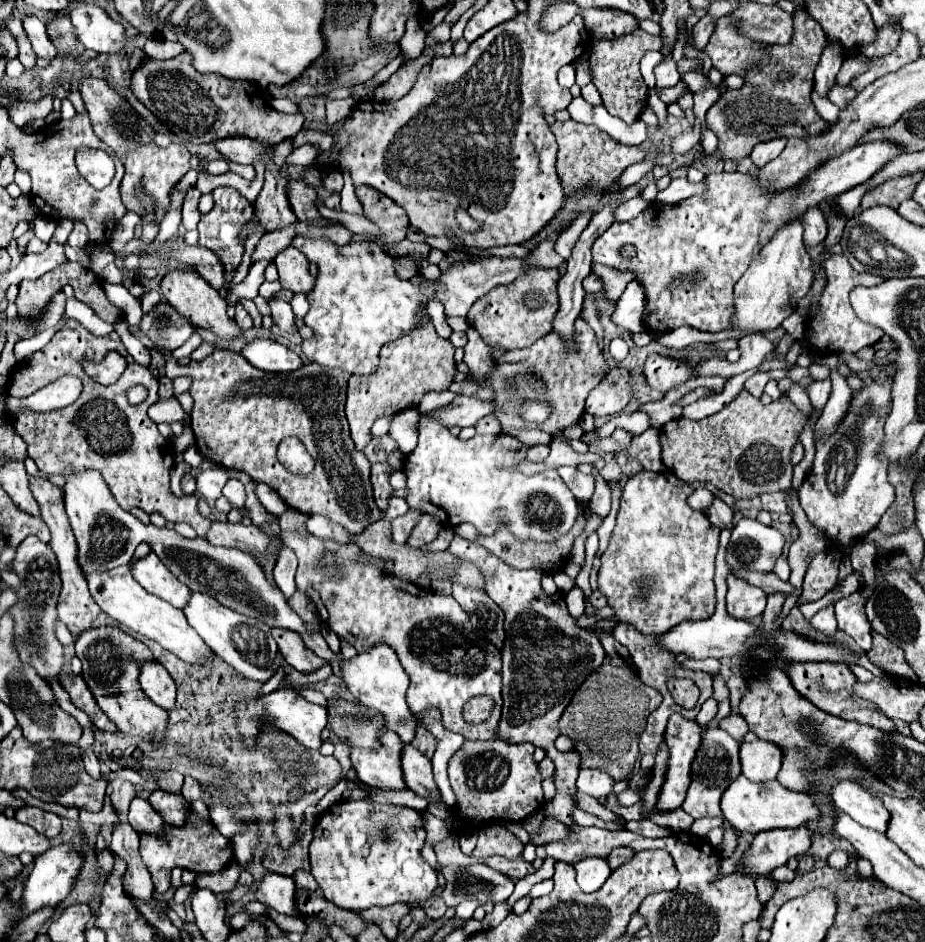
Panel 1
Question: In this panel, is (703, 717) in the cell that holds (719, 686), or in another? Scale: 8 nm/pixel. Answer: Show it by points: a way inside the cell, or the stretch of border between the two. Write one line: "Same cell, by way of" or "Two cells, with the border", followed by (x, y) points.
Two cells, with the border (703, 726), (705, 724), (708, 724), (718, 713), (718, 701), (713, 697)

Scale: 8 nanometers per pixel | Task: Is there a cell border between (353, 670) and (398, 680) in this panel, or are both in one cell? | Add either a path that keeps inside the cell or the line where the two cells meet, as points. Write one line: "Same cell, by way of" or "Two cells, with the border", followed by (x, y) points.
Same cell, by way of (376, 672)

